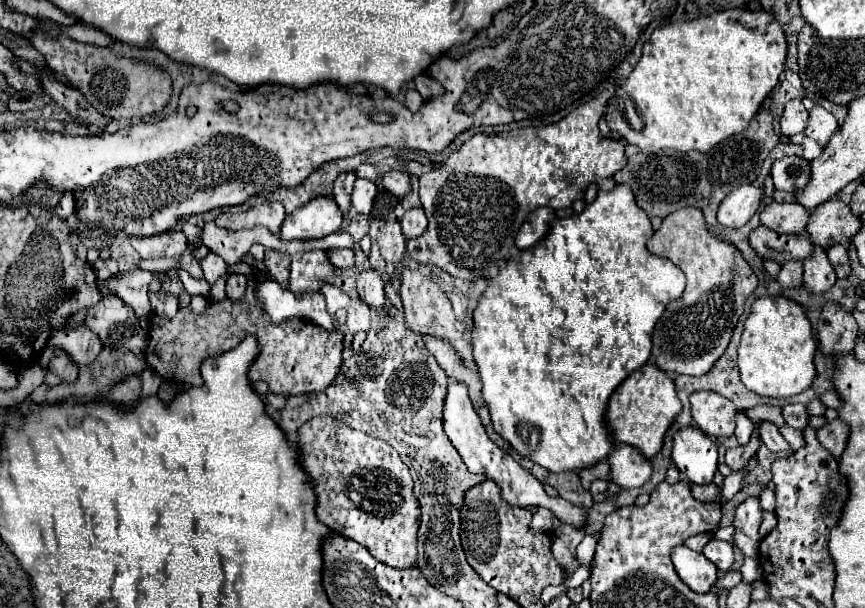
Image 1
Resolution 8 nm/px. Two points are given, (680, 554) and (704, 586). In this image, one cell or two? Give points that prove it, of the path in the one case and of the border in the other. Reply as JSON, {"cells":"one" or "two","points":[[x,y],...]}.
{"cells":"one","points":[[698,581]]}

